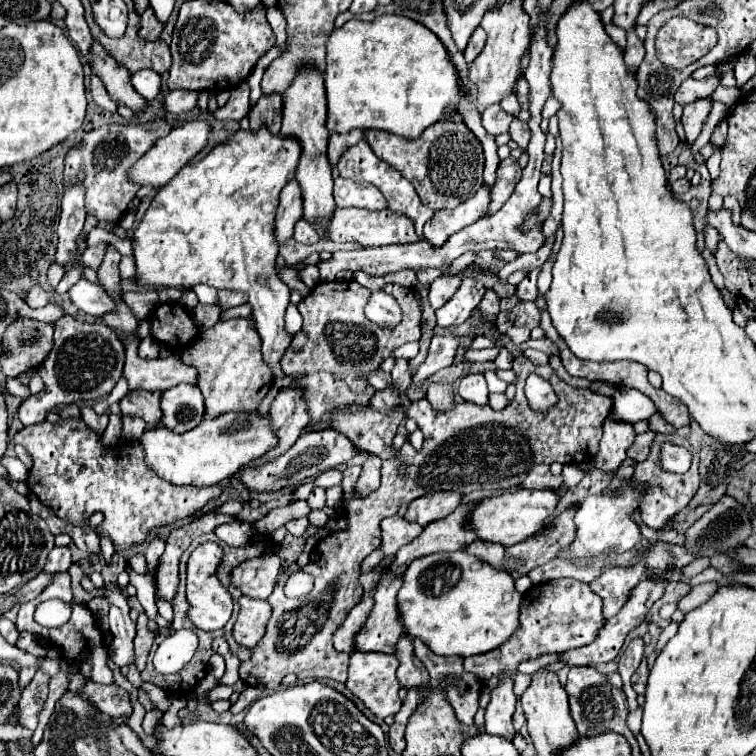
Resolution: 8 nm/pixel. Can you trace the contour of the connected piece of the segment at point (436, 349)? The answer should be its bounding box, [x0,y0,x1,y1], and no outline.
[414,332,458,384]

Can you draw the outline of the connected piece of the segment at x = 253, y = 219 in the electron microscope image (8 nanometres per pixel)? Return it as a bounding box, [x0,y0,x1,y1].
[134,126,302,382]

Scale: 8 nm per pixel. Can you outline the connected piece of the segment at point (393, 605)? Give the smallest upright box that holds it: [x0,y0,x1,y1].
[356,568,402,654]

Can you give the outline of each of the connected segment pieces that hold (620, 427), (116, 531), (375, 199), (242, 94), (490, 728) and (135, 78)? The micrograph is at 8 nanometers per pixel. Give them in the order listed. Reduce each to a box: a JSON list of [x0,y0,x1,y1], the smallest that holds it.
[[594,416,636,472],[14,420,220,550],[334,178,386,210],[214,82,250,120],[486,676,516,740],[132,70,162,100]]

